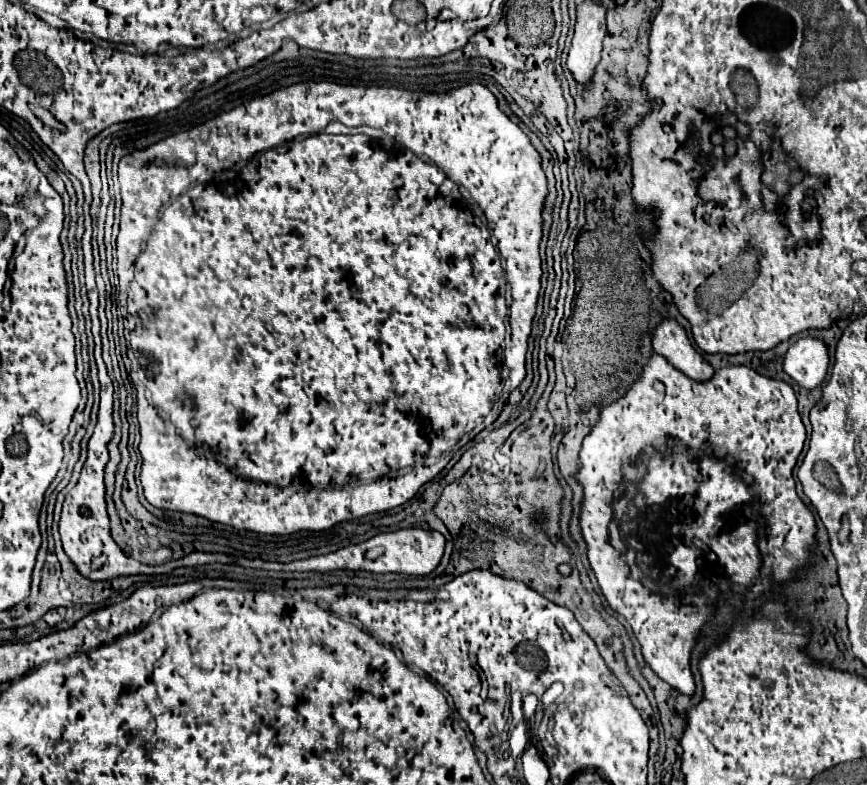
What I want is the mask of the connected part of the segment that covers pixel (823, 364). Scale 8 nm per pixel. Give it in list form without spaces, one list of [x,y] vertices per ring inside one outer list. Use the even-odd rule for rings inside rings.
[[[799,339],[789,347],[783,369],[785,373],[803,389],[815,389],[823,383],[827,375],[829,355],[827,347],[819,339]]]

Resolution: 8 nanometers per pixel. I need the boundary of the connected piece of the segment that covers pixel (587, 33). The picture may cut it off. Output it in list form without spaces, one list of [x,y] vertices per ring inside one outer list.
[[[583,1],[577,5],[575,33],[567,55],[567,67],[579,83],[587,83],[601,57],[601,41],[605,37],[605,7],[599,1]]]

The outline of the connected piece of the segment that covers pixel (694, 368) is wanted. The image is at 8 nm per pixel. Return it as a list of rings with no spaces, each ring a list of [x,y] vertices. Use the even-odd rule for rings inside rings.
[[[665,321],[655,331],[653,349],[693,381],[699,381],[699,383],[709,381],[715,373],[713,367],[707,361],[703,361],[703,357],[693,349],[683,327],[679,327],[675,321]]]

